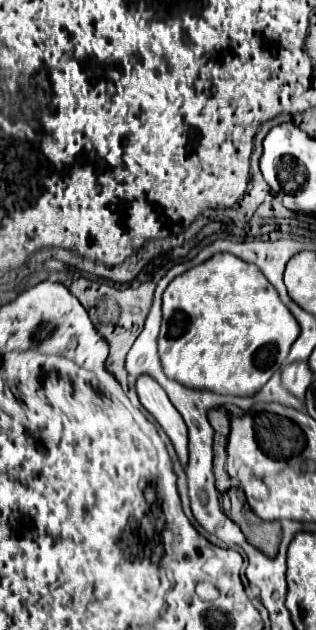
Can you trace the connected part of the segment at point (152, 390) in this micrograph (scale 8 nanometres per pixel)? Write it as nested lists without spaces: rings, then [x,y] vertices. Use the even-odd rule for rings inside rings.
[[[140,377],[140,381],[136,381],[136,391],[142,407],[162,425],[164,433],[170,437],[176,449],[176,455],[182,467],[186,467],[188,465],[188,429],[182,415],[170,403],[164,389],[156,385],[156,381],[152,381],[150,377]]]

